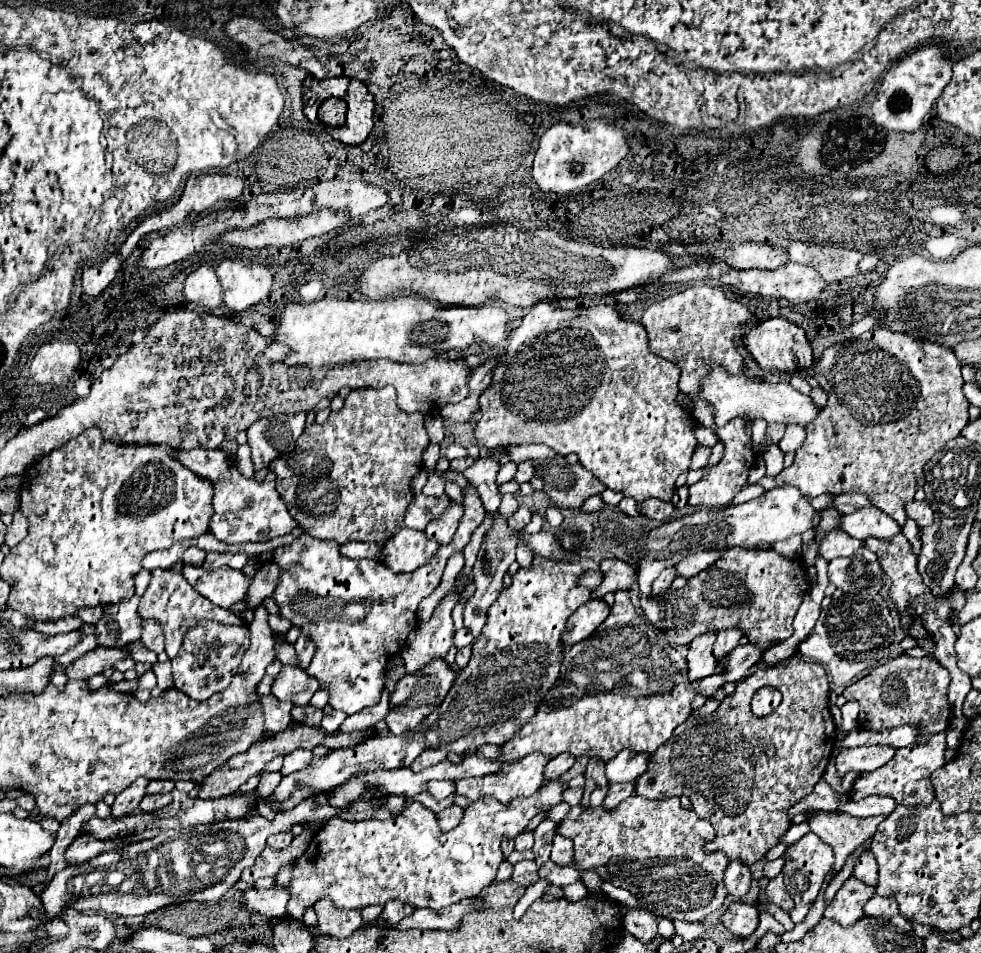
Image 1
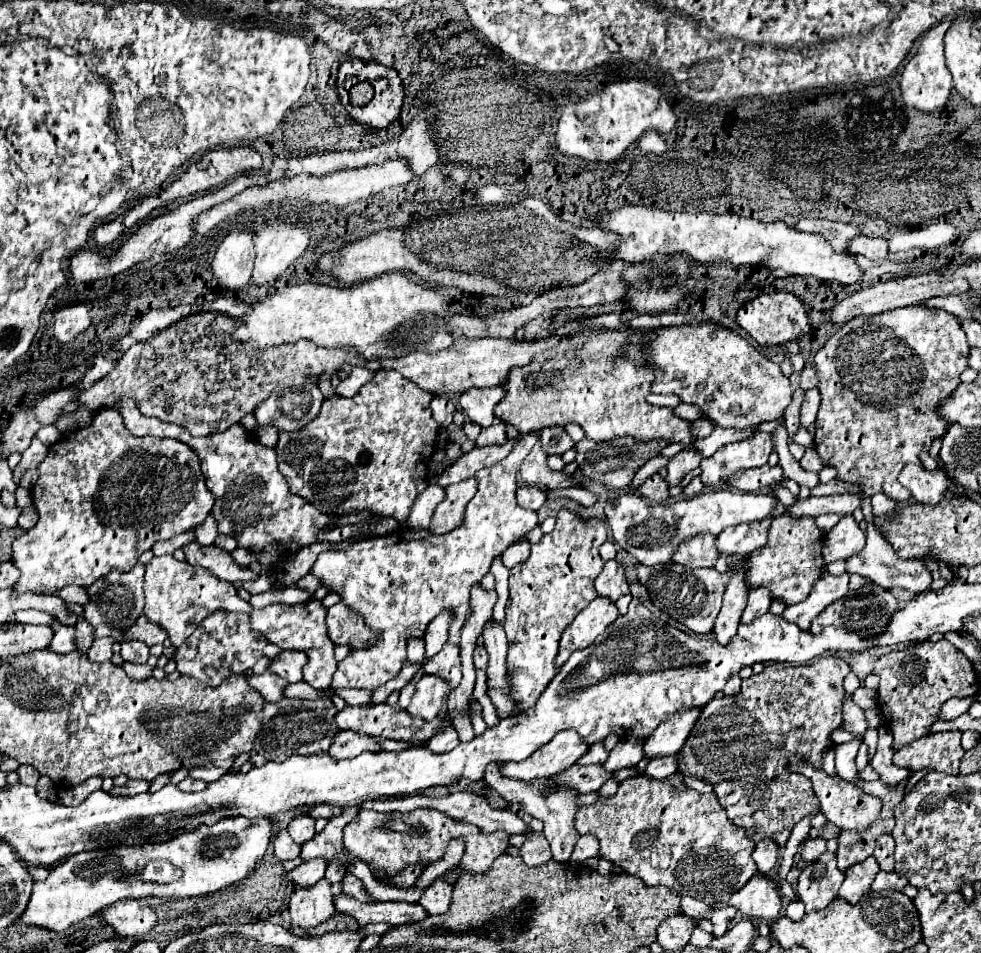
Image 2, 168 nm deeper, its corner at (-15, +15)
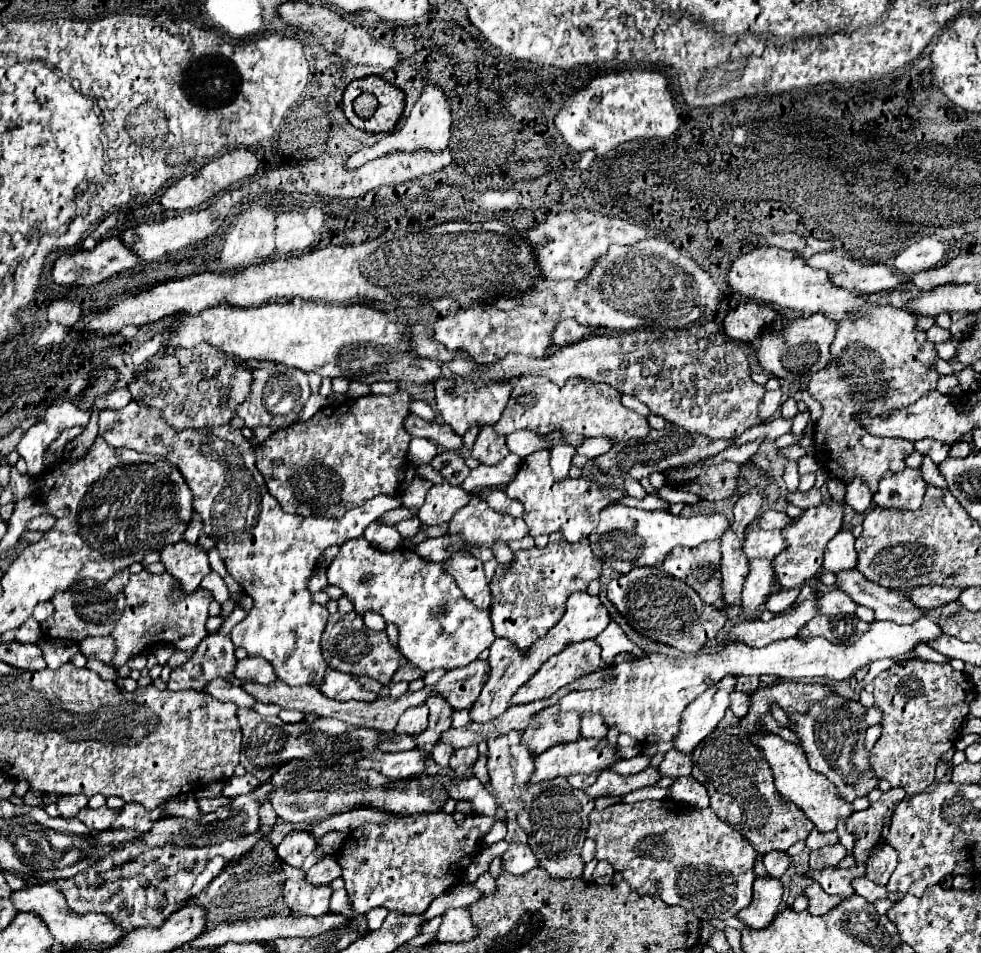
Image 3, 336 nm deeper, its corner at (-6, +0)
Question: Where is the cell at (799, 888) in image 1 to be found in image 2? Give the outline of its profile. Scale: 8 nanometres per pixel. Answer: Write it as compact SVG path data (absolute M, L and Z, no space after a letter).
M833 853L821 855L813 865L801 871L797 895L805 903L805 911L825 909L835 897L845 875L837 869L837 857Z

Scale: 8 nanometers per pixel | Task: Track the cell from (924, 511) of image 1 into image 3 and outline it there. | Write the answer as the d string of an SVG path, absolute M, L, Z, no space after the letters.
M904 468L896 474L882 476L878 484L878 492L874 494L874 504L882 508L896 510L918 510L922 506L926 494L926 482L922 480L920 470Z

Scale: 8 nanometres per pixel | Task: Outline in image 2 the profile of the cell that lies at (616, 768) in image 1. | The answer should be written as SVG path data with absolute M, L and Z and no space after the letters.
M691 707L691 709L679 709L675 717L669 717L655 729L651 737L645 741L645 755L647 757L659 757L659 755L675 755L679 749L683 749L683 743L687 741L699 711L703 707Z

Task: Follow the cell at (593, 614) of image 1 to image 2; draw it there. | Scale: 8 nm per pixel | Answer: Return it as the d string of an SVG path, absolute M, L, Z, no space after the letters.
M597 597L595 601L591 601L563 631L559 653L555 657L555 671L559 671L567 663L573 651L589 647L603 633L603 629L607 629L607 625L611 625L617 617L617 607L605 597Z

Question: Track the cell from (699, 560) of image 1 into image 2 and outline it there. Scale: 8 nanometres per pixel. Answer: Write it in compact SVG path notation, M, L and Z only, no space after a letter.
M771 517L767 521L753 521L753 523L741 523L737 527L725 529L717 537L717 549L721 555L729 557L733 553L749 555L755 549L761 549L767 545L767 535L771 527Z

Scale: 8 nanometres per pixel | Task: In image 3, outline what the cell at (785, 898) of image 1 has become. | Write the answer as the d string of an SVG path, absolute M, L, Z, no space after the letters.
M832 844L832 846L826 846L826 848L820 848L816 852L810 852L810 868L812 870L822 870L822 868L828 868L828 866L836 866L842 858L846 856L846 848L842 844Z

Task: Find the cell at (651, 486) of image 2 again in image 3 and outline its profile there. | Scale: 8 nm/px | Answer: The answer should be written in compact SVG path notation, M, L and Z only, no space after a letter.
M626 480L626 482L624 482L624 490L626 490L628 496L632 496L632 498L636 498L636 500L644 500L644 498L646 498L646 492L644 492L644 488L640 486L638 480Z

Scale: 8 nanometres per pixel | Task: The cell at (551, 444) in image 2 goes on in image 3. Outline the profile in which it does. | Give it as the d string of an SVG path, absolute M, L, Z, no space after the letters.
M588 438L576 447L575 454L585 455L592 459L608 452L613 445L614 442L607 438Z

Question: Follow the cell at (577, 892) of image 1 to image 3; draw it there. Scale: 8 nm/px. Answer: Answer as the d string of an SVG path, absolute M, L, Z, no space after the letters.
M598 862L592 880L594 880L596 884L610 884L610 882L612 882L612 876L614 876L614 870L610 870L610 864Z

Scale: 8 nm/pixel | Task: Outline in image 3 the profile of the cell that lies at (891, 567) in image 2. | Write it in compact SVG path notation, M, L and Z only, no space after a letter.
M922 586L922 588L910 588L902 590L906 598L912 600L912 604L920 610L930 610L946 604L946 600L956 600L960 596L960 588L942 588L942 586Z

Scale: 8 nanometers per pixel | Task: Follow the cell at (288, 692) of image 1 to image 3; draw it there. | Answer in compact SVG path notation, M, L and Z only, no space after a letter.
M244 658L238 662L238 668L234 672L236 672L236 678L240 678L242 682L272 684L278 680L274 666L262 658Z

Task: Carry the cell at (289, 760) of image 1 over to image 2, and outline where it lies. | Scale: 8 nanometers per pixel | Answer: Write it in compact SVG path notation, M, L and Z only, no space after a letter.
M341 731L335 737L335 743L331 745L329 755L335 759L345 759L345 757L355 757L363 751L383 751L383 747L379 745L379 739L353 733L353 731Z

